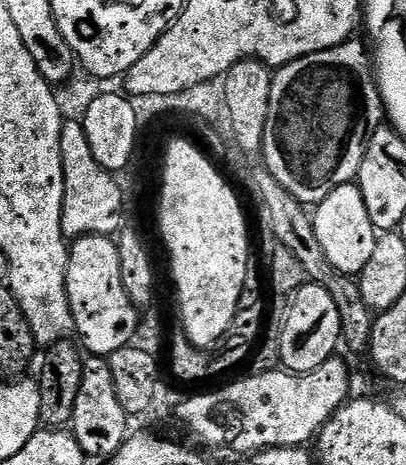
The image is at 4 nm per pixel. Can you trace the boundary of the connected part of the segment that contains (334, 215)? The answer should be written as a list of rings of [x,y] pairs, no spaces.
[[[356,183],[344,184],[327,198],[323,198],[316,204],[312,213],[315,238],[319,238],[319,246],[323,246],[323,254],[327,254],[327,262],[335,266],[345,276],[360,277],[363,266],[371,259],[375,251],[375,242],[378,231],[373,227],[371,214],[367,214],[367,202],[363,202],[363,194]]]

